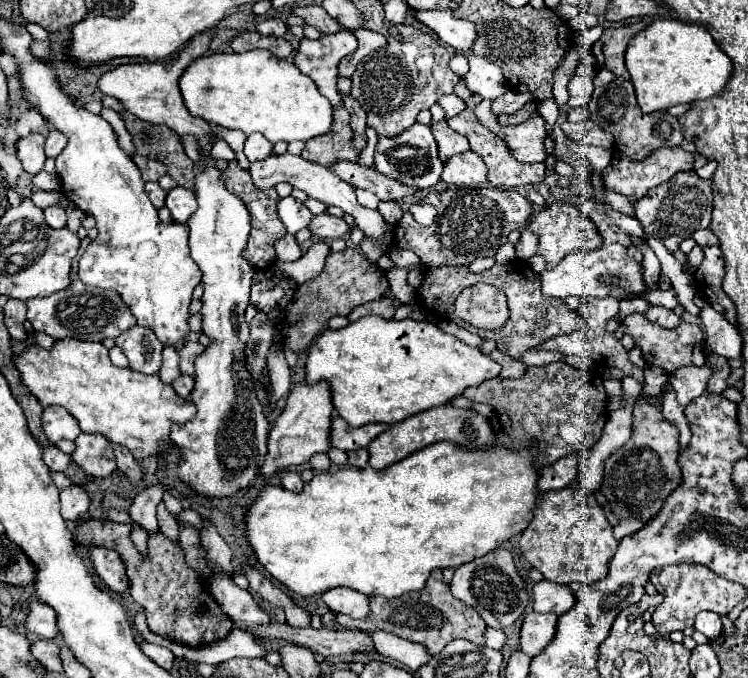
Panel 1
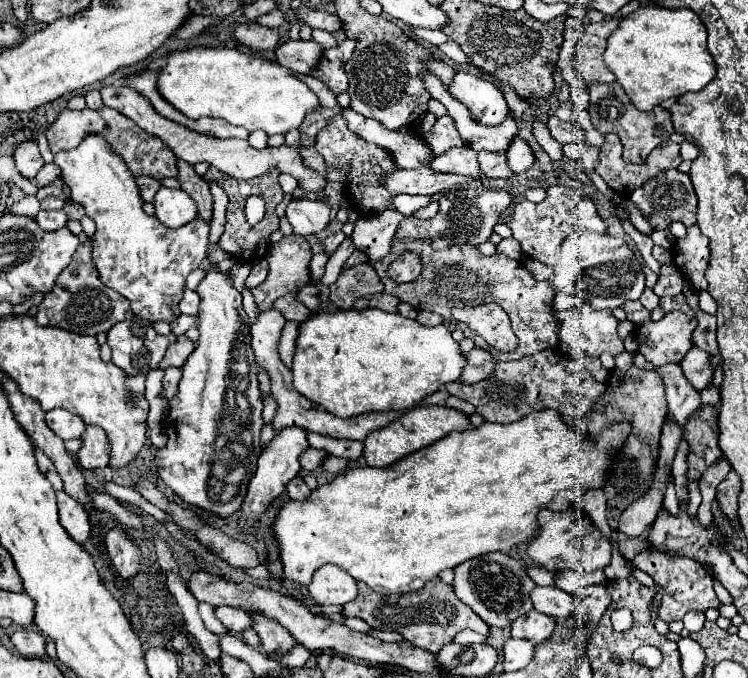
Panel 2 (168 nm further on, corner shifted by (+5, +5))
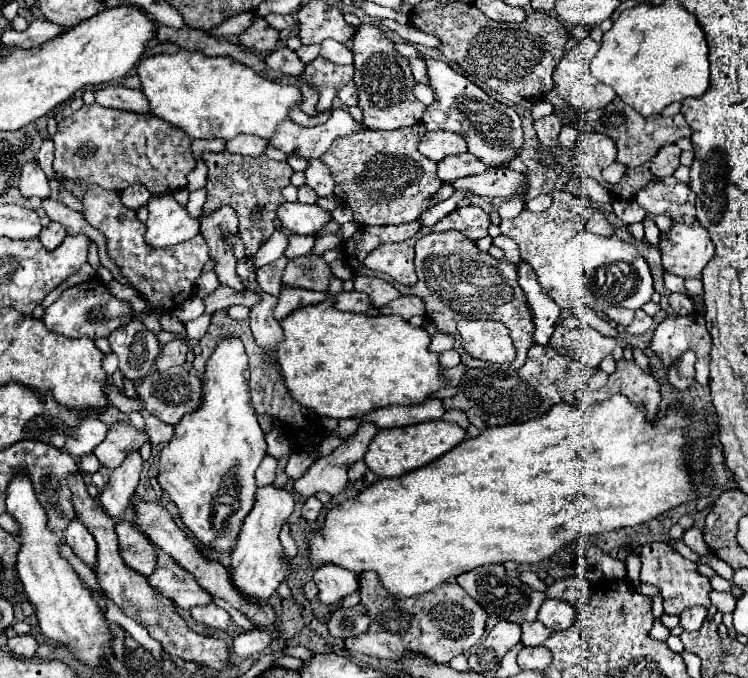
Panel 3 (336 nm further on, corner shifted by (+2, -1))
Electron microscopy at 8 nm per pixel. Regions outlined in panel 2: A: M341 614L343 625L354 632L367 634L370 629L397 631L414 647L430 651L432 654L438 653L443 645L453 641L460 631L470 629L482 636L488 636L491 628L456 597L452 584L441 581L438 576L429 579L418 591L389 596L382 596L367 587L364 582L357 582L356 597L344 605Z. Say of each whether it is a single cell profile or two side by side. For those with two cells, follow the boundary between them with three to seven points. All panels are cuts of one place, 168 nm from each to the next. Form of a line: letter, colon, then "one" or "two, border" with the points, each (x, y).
A: two, border (343, 618), (345, 616), (361, 618), (371, 628)

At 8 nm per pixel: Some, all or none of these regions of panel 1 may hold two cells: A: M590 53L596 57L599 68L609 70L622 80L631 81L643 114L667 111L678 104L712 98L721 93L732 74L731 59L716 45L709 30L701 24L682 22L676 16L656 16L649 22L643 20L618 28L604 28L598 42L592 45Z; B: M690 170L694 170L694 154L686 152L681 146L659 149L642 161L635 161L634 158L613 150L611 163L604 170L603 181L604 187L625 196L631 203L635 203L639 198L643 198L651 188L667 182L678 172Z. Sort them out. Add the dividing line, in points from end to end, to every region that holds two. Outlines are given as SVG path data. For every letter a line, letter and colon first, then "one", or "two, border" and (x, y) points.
A: two, border (648, 22), (627, 43), (624, 49), (623, 64), (628, 73), (628, 79)
B: one

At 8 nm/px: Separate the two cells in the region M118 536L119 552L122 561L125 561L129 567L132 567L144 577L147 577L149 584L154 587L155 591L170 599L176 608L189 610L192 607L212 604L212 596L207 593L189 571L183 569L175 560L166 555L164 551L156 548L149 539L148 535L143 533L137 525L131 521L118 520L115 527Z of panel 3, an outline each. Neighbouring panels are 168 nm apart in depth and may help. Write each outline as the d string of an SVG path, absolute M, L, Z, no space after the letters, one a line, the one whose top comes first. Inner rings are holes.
M118 520L115 527L122 561L144 577L149 577L156 569L158 553L156 546L131 521Z
M156 548L156 552L156 569L147 579L159 595L167 597L176 608L183 610L213 603L211 594L201 588L189 571L183 569L161 549Z

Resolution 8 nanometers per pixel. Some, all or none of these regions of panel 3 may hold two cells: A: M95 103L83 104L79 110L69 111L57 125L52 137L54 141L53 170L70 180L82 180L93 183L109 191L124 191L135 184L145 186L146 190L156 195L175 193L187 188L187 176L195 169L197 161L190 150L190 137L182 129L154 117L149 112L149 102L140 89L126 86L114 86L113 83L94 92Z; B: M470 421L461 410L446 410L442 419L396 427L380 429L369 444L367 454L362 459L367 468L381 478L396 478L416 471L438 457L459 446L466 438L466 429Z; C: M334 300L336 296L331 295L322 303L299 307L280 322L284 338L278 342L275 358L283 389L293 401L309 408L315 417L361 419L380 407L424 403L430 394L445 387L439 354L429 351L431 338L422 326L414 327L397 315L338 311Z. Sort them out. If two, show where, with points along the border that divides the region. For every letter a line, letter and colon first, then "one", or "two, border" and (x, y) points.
A: two, border (95, 103), (97, 102), (102, 106), (110, 108), (120, 108), (122, 110), (149, 114)
B: two, border (441, 419), (458, 424), (464, 430)
C: one

